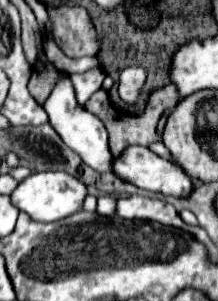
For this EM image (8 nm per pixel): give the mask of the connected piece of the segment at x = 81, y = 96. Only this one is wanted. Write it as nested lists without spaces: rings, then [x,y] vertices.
[[[100,68],[88,70],[84,74],[76,74],[76,98],[80,106],[86,106],[88,98],[102,86],[102,76],[106,76]]]

